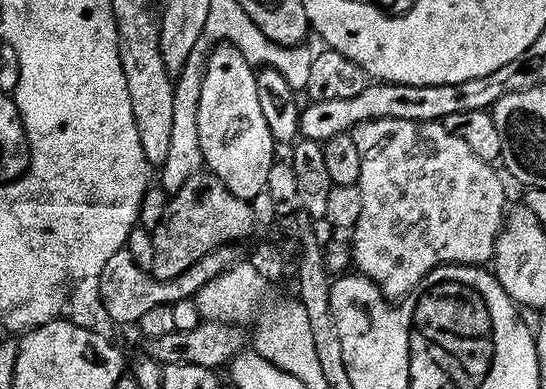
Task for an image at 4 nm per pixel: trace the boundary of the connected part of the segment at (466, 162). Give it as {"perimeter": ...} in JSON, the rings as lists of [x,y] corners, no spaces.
{"perimeter":[[[373,120],[357,126],[353,135],[357,142],[357,150],[361,153],[361,178],[358,186],[361,190],[362,209],[361,222],[357,222],[357,226],[353,230],[355,242],[353,241],[350,245],[351,259],[358,275],[371,279],[388,302],[404,300],[430,272],[446,264],[487,266],[494,261],[495,243],[503,232],[509,203],[507,204],[507,192],[503,189],[504,177],[502,175],[499,177],[494,172],[496,169],[492,165],[477,158],[477,154],[473,154],[473,150],[469,150],[469,146],[465,146],[465,142],[461,142],[461,138],[453,138],[453,134],[449,134],[449,130],[442,123],[422,124],[421,122],[401,122],[400,120]]]}

